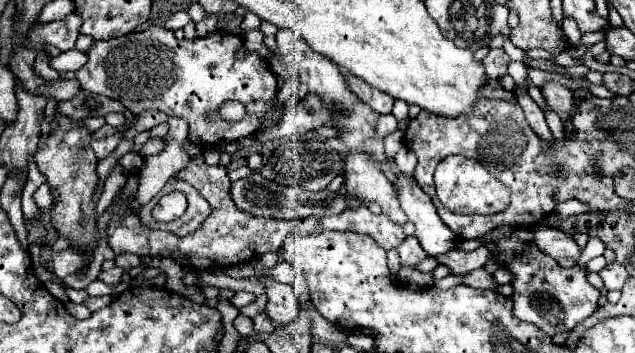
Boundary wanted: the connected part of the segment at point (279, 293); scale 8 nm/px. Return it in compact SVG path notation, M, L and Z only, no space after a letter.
M261 274L257 278L265 286L265 294L267 294L267 308L265 310L271 318L271 322L275 326L293 322L297 318L297 312L299 312L299 302L297 302L297 296L295 296L293 288L277 282L269 274Z

